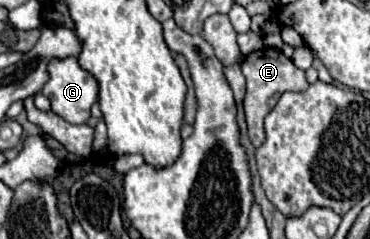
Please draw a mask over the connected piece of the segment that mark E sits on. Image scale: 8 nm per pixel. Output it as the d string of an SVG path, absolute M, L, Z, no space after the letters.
M263 48L263 50L249 54L245 58L245 62L241 64L241 68L243 68L243 74L247 78L247 92L245 92L245 98L243 98L243 108L245 108L245 116L247 116L249 138L251 138L253 146L259 148L265 140L263 118L275 106L279 96L287 90L307 90L309 84L305 80L305 72L299 70L279 48Z

